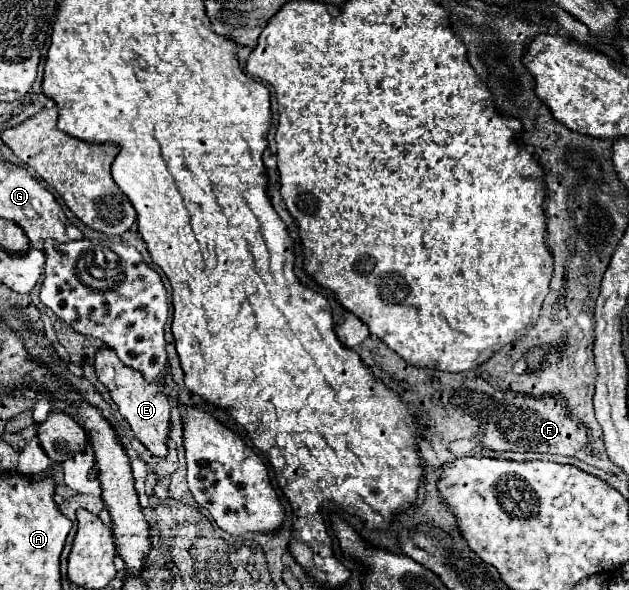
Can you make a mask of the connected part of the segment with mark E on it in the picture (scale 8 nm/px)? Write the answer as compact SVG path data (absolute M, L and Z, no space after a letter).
M100 348L96 352L94 368L98 374L98 380L110 390L112 400L116 402L120 414L130 424L134 436L154 454L154 456L166 456L166 436L168 436L168 420L170 420L170 402L166 394L166 386L160 382L148 382L144 380L142 372L124 366L116 352L112 348Z

